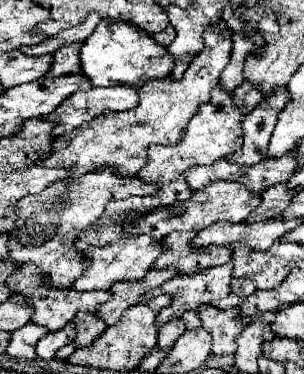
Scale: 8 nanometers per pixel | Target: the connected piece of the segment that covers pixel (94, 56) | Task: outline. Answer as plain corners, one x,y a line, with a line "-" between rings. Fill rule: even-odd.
103,19
95,33
81,45
81,69
93,87
131,85
133,89
141,89
149,79
169,77
173,71
173,57
169,57
167,49
157,45
149,33
121,21

